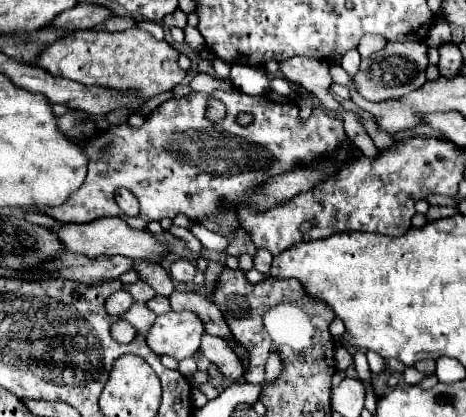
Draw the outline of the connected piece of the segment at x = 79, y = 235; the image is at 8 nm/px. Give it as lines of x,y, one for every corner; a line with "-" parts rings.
103,217
103,219
95,219
91,223
83,223
83,225
61,225
57,231
53,231
59,239
59,243
63,243
65,251
77,253
77,255
85,255
85,257
99,257
99,255
123,255
123,257
131,257
131,259
159,259
163,255
163,251
167,251
167,247
149,231
139,231
139,229
131,229
123,219
115,219
115,217

